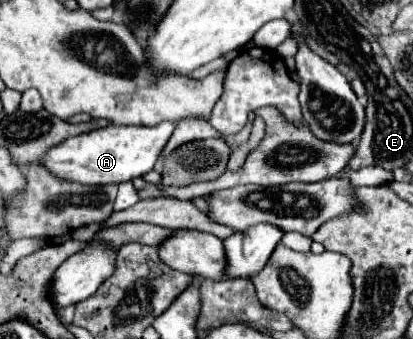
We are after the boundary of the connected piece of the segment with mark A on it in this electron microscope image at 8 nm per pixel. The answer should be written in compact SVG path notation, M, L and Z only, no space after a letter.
M166 120L156 126L106 126L98 128L74 138L68 138L66 142L54 146L44 156L42 164L52 170L52 174L58 174L58 178L66 178L70 182L82 182L88 186L98 184L120 184L126 180L134 180L138 176L144 176L150 172L162 154L162 148L166 146L168 138L172 136L176 124Z

